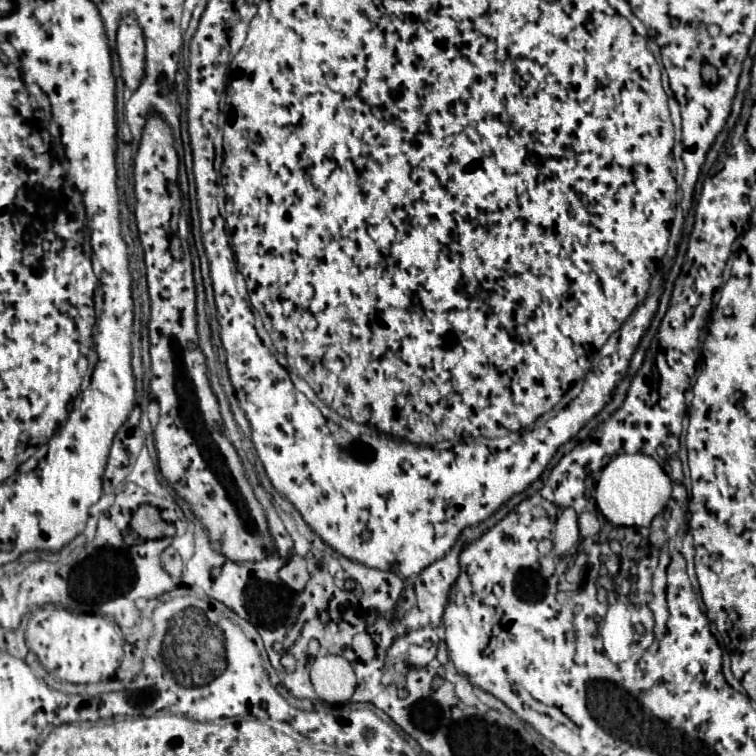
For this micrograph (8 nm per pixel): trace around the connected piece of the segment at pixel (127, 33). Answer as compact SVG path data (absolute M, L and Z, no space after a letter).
M130 15L122 17L118 27L118 55L122 65L122 77L130 91L136 91L144 77L144 35L138 21Z

